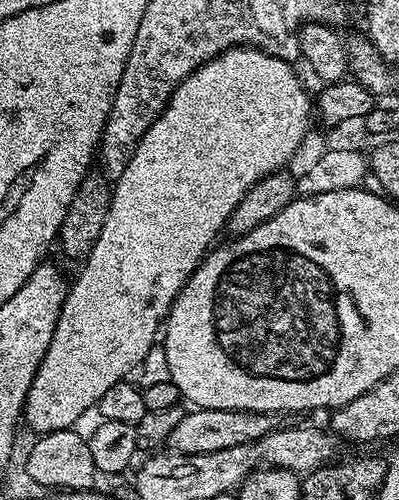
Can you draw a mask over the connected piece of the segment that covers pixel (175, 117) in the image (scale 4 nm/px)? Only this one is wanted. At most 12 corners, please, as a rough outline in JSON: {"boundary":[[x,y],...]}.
{"boundary":[[230,47],[114,180],[22,422],[74,428],[298,153],[288,60]]}

